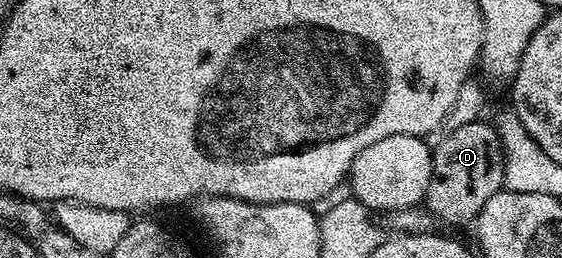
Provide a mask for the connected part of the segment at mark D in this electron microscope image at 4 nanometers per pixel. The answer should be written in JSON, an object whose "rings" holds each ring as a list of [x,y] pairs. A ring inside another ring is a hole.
{"rings":[[[483,119],[466,123],[463,127],[450,131],[447,138],[434,146],[431,155],[431,182],[427,188],[425,208],[432,218],[444,221],[447,225],[467,225],[474,222],[476,215],[485,207],[489,198],[504,188],[503,179],[503,145],[494,124],[486,125]]]}

